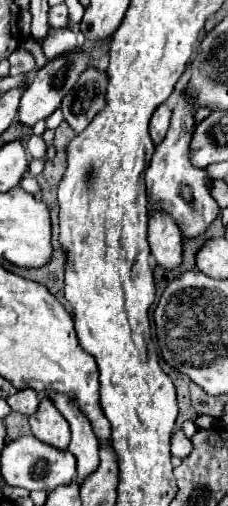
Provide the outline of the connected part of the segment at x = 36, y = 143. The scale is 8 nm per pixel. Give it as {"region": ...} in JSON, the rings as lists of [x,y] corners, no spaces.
{"region":[[[32,134],[25,146],[30,158],[42,159],[46,156],[47,146],[41,136]]]}

